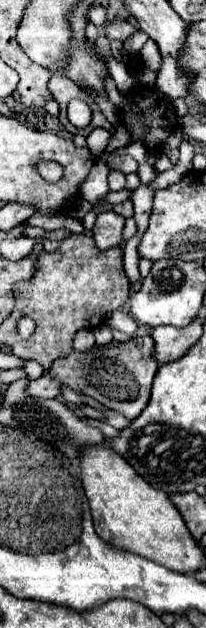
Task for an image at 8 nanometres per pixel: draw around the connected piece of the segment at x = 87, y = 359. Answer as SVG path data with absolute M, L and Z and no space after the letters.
M150 336L132 338L122 344L94 346L88 352L70 352L64 358L58 358L48 372L44 372L38 380L28 384L30 394L34 398L56 398L62 388L68 386L74 392L86 394L110 410L124 414L128 420L136 420L150 400L152 380L158 372L158 364L152 360L154 340Z

